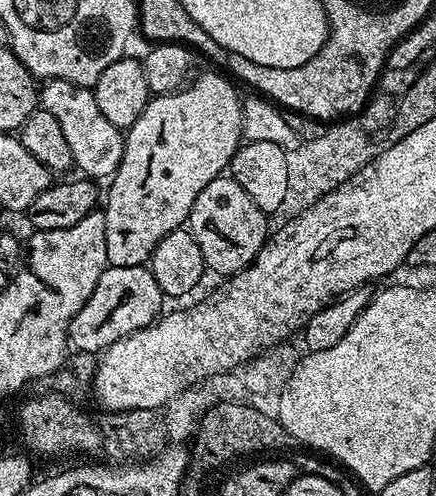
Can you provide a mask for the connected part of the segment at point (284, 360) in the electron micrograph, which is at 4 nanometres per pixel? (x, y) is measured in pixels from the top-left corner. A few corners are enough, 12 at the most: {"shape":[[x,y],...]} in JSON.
{"shape":[[273,346],[209,376],[166,406],[170,441],[188,443],[223,402],[277,417],[296,348]]}

